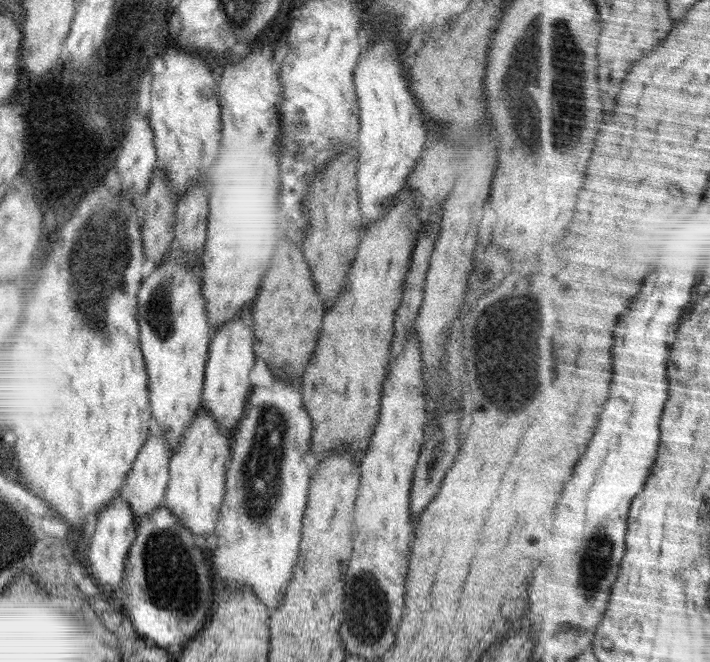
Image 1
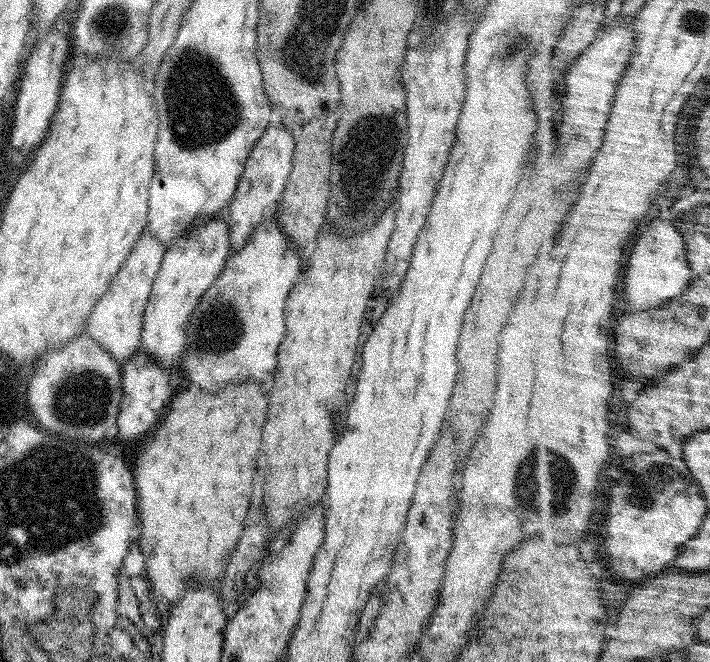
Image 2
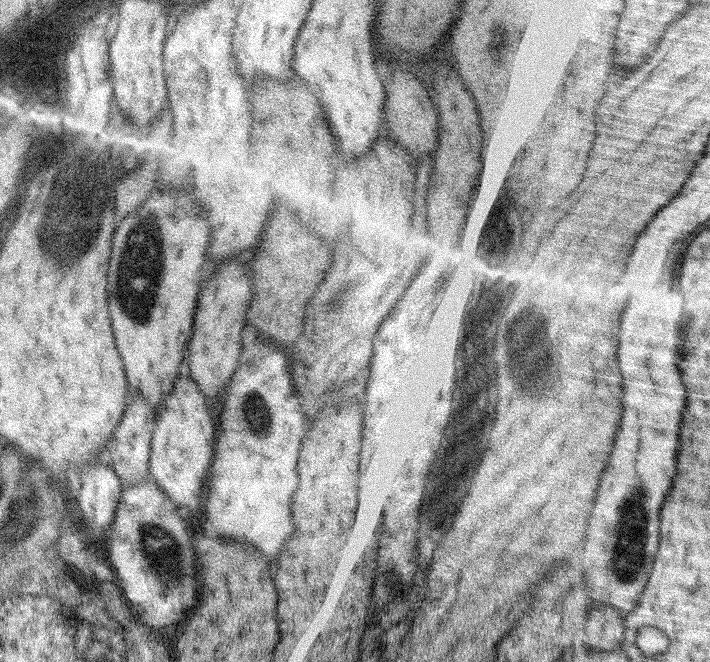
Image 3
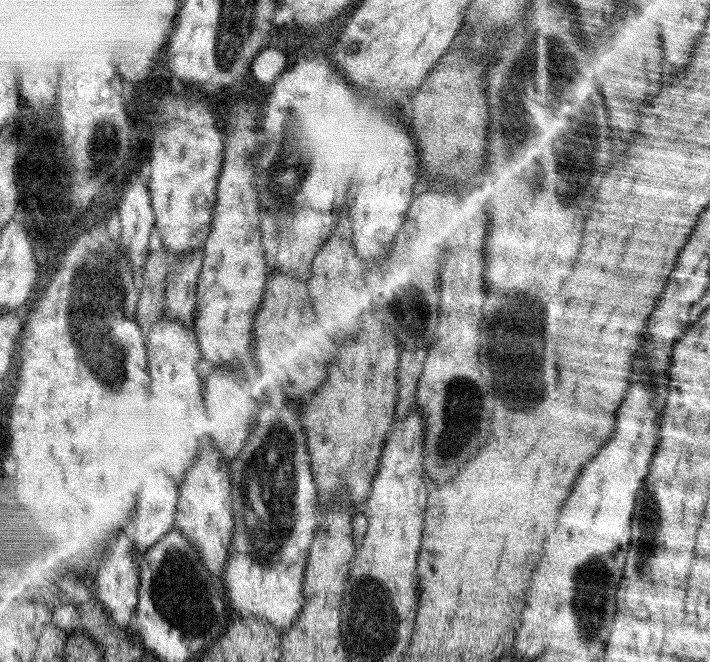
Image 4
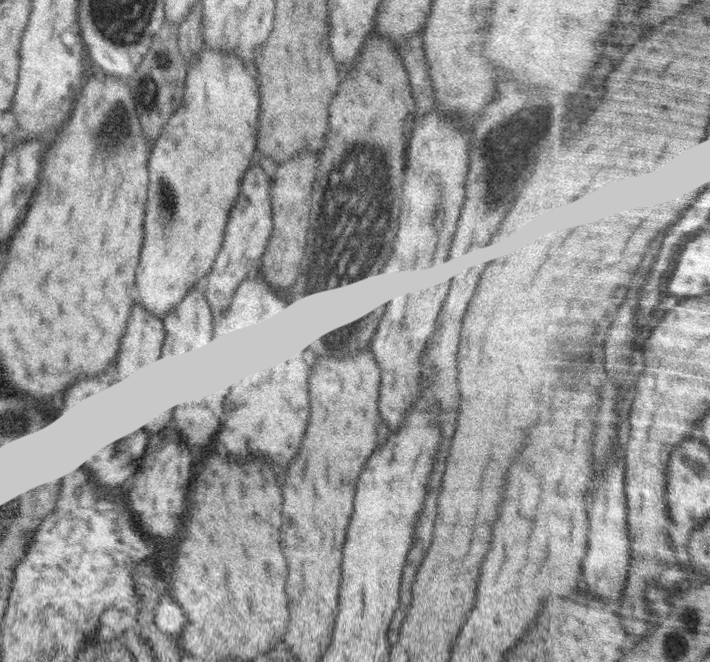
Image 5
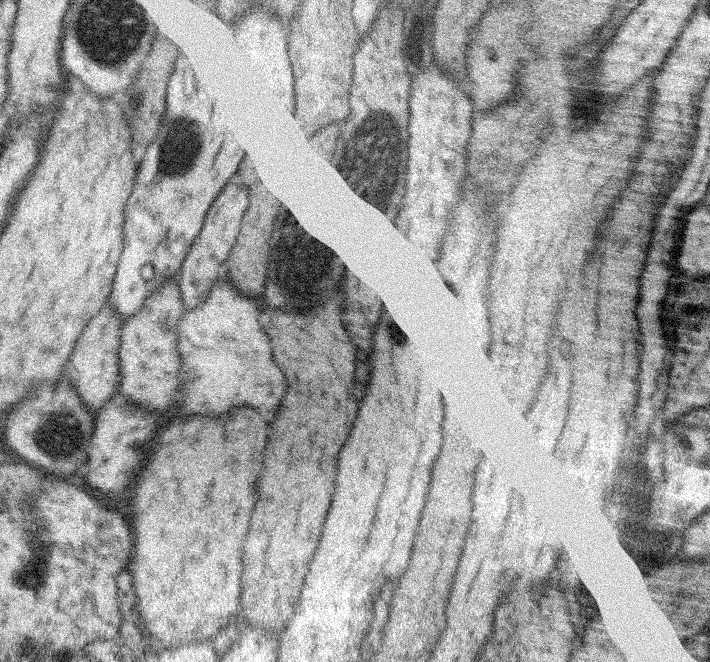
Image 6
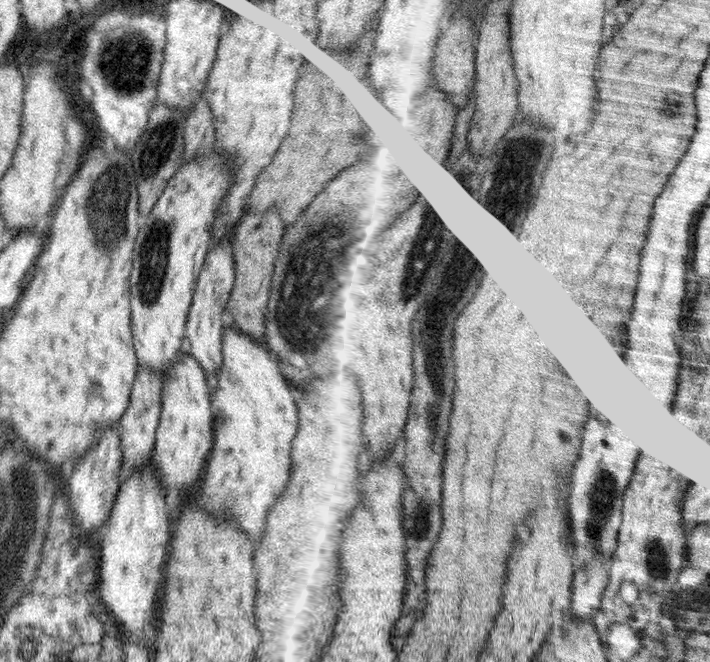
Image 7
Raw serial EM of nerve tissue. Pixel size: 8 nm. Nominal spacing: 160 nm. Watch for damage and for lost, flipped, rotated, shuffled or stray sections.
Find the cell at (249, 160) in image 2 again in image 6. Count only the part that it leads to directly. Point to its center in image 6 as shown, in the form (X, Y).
(222, 223)

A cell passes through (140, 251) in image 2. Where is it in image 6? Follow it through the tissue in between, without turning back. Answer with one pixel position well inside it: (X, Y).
(92, 363)

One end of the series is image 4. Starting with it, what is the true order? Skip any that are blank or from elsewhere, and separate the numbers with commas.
4, 1, 3, 7, 5, 6, 2

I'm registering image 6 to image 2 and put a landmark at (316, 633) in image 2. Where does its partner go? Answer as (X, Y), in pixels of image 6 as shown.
(306, 649)

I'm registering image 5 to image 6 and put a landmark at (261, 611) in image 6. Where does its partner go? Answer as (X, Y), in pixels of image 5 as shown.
(302, 613)

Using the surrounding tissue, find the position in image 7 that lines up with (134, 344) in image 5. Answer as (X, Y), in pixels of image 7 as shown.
(133, 371)

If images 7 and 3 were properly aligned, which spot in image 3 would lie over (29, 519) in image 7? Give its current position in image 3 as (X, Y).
(30, 486)

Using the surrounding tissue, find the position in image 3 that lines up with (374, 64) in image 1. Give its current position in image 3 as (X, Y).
(327, 48)

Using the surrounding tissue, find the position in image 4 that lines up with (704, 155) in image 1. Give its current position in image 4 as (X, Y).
(708, 151)

